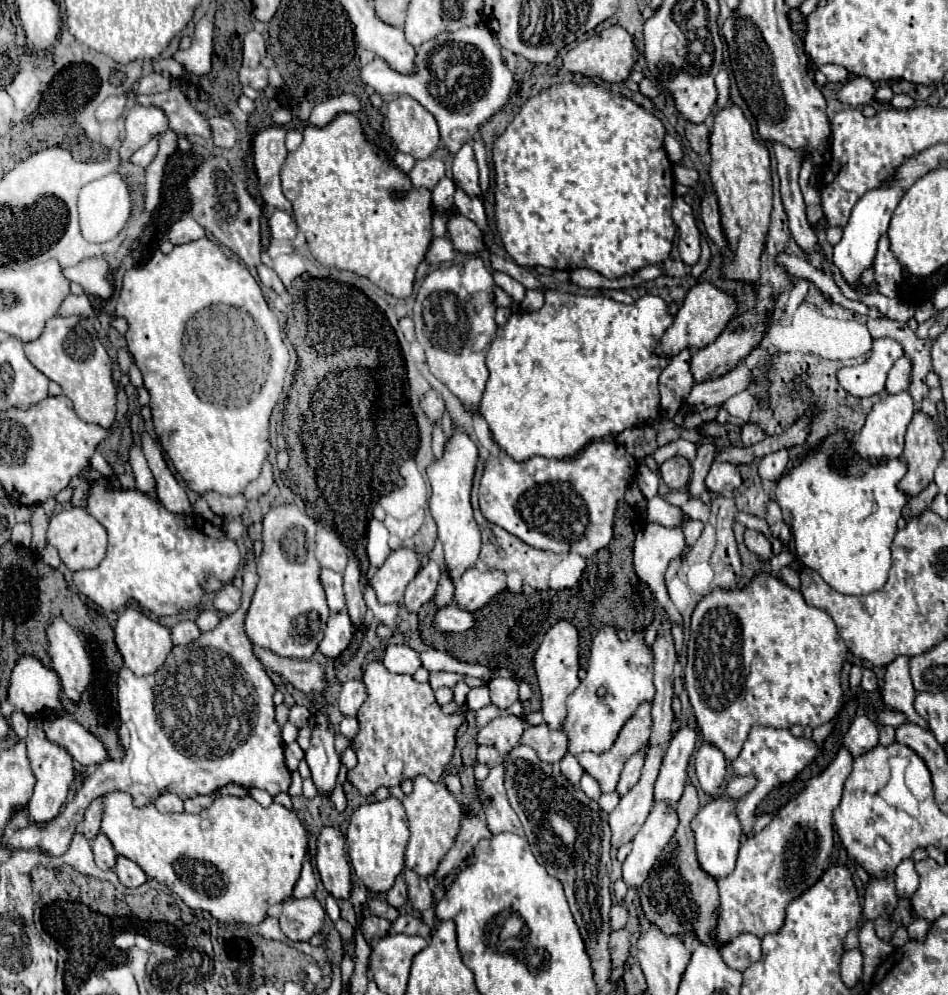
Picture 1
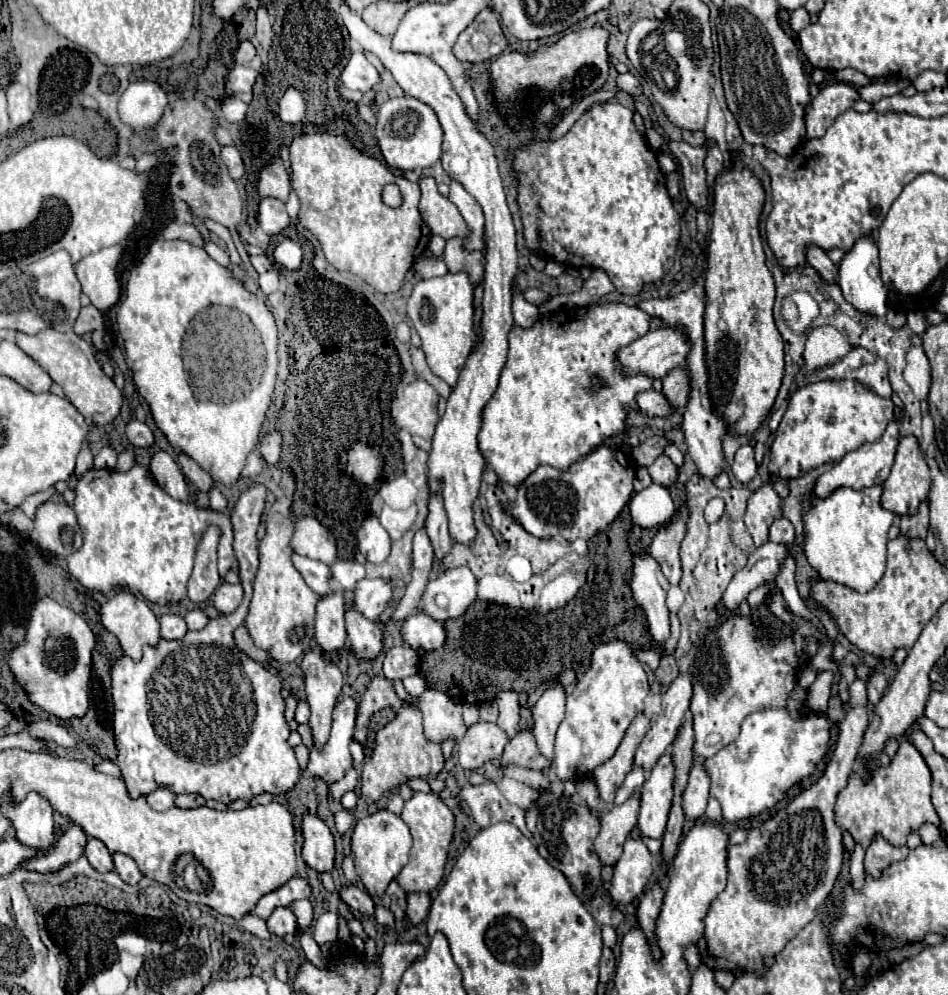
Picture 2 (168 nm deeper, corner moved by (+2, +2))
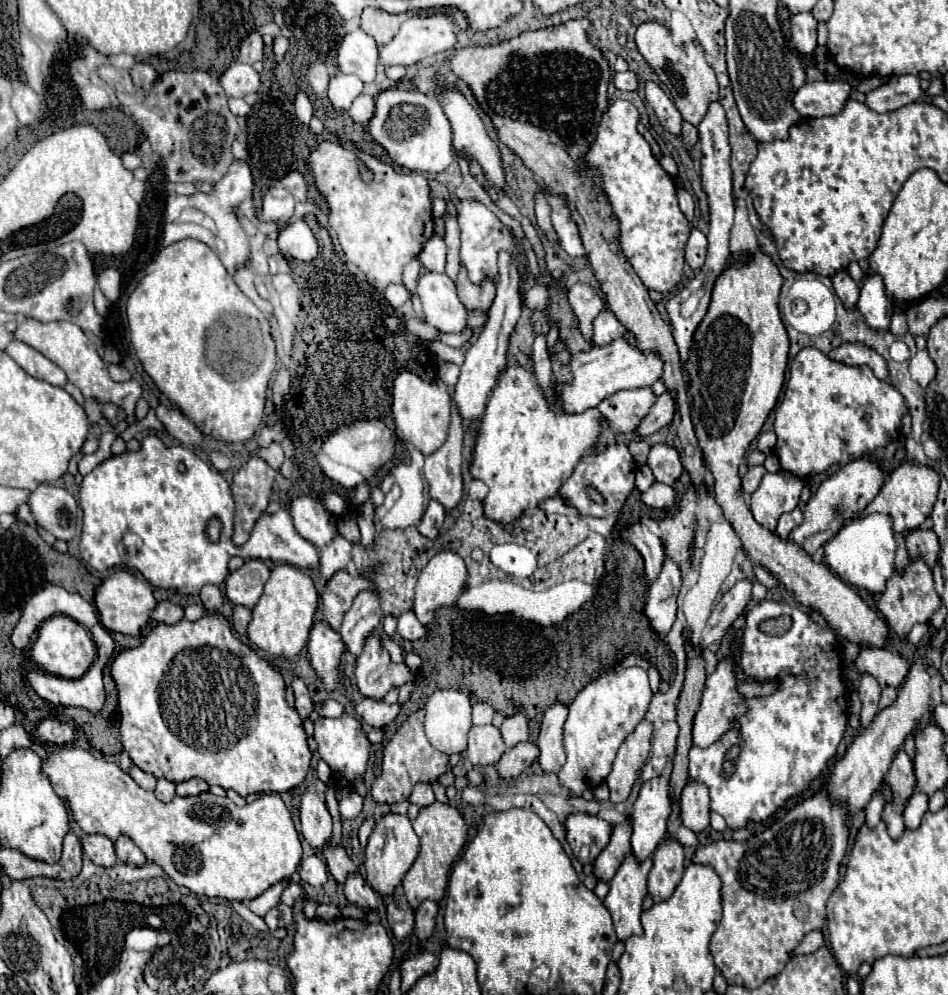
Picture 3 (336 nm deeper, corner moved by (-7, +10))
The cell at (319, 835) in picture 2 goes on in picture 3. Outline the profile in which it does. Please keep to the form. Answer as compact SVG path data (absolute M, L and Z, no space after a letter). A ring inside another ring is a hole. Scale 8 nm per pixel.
M307 791L303 795L299 815L301 815L301 833L303 833L305 841L313 849L321 851L329 843L331 829L333 829L333 819L327 811L325 799L319 797L317 793Z

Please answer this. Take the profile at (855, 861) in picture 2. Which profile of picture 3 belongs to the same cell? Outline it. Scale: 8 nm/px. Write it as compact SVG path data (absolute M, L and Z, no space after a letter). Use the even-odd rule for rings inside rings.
M877 791L873 795L873 799L867 803L865 807L865 815L867 815L867 827L877 827L877 823L881 821L881 811L883 811L883 797L881 797L881 791Z

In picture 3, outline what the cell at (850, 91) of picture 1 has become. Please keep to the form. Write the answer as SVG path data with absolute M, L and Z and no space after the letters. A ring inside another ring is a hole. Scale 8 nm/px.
M815 81L805 83L793 97L795 109L801 113L801 117L827 117L837 115L843 111L845 103L849 101L851 93L863 91L869 93L873 87L871 81L861 83L859 87L847 83L847 81Z

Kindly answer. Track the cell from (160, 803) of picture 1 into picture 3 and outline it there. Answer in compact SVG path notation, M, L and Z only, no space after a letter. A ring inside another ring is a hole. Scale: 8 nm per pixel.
M159 779L157 787L155 787L155 797L159 801L165 801L165 803L171 801L175 797L175 785L171 781L167 781L167 779Z

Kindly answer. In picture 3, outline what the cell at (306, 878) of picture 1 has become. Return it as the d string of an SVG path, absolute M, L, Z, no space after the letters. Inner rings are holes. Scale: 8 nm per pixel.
M279 881L279 883L275 883L275 885L271 885L263 895L259 895L257 899L251 901L249 909L251 909L255 915L263 917L269 909L273 909L273 907L281 901L281 893L283 893L283 889L287 887L287 883L289 883L289 881Z

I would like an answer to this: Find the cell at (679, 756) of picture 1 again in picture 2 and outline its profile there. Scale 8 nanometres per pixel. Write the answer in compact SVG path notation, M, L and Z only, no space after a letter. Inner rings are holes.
M662 755L640 791L638 831L642 837L662 839L672 803L672 757Z

